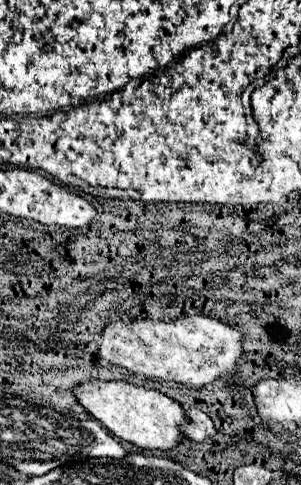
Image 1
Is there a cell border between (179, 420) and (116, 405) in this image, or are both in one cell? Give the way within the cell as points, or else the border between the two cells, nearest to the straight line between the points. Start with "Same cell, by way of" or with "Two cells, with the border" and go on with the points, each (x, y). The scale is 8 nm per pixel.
Same cell, by way of (148, 411)

